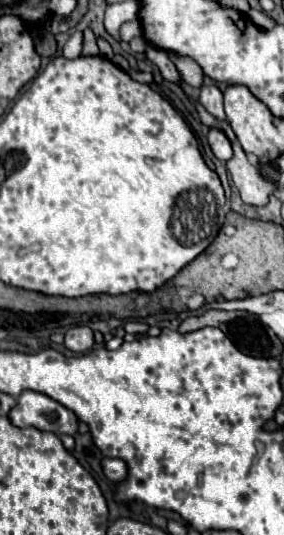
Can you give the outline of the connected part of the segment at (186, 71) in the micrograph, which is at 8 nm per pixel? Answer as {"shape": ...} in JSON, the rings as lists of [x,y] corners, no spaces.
{"shape":[[[167,54],[171,58],[171,62],[177,66],[177,72],[181,76],[181,80],[189,86],[203,86],[205,82],[205,74],[203,70],[199,70],[197,62],[191,62],[191,58],[179,58],[179,54]]]}

